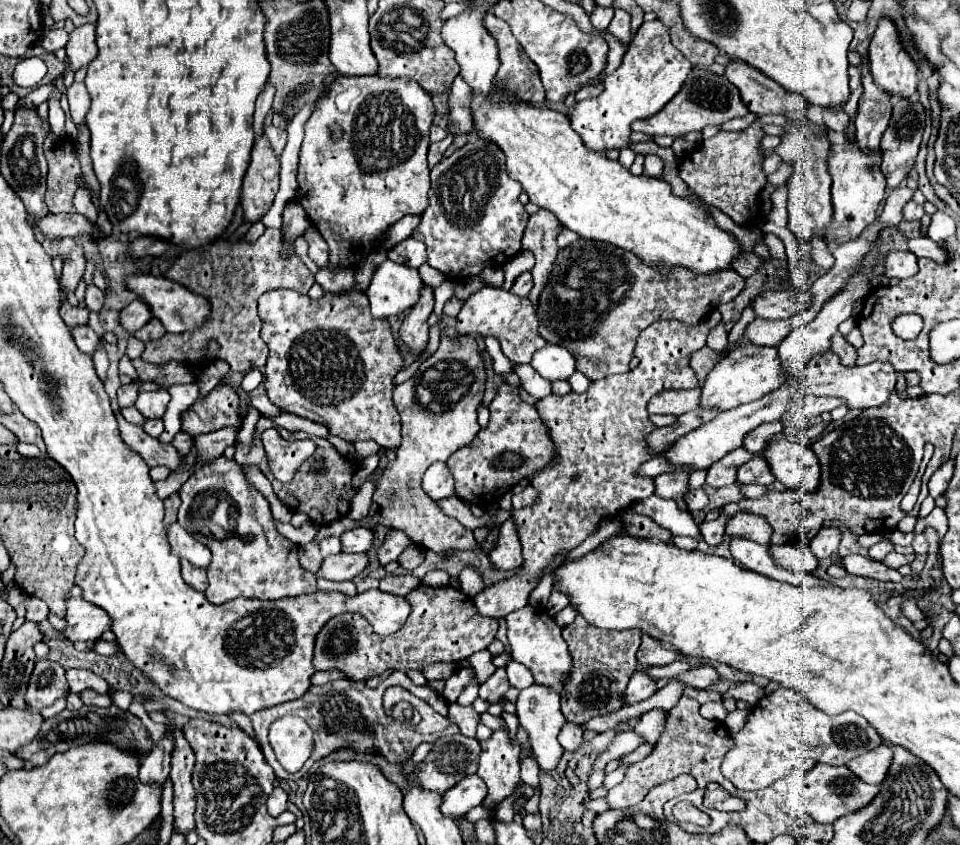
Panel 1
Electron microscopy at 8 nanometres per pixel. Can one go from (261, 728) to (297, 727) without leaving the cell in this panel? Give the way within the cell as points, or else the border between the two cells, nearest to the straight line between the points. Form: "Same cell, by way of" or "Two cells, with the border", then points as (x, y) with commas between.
Two cells, with the border (302, 767), (311, 757), (314, 748), (313, 729), (307, 724), (307, 721), (300, 716), (286, 715), (278, 717), (268, 729)

